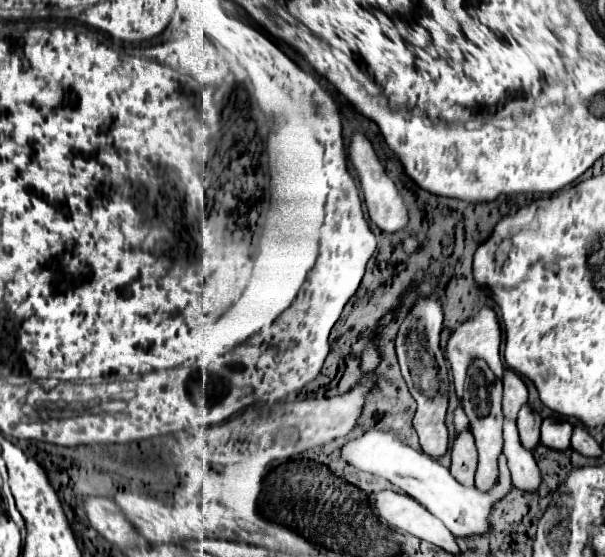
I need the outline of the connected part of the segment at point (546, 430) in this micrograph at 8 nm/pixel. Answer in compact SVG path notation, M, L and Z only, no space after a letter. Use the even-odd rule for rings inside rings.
M544 419L542 423L542 443L550 449L566 451L570 449L570 437L572 437L572 425L568 421L554 421Z

